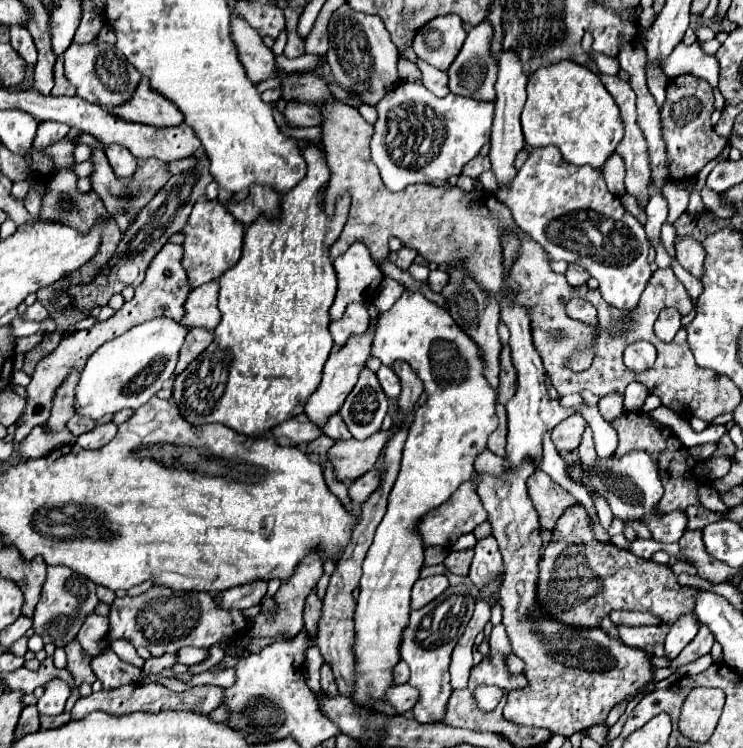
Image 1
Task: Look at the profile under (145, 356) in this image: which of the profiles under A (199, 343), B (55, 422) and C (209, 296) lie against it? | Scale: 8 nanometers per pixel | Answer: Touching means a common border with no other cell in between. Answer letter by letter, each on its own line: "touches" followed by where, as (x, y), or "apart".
A: touches (179, 351)
B: touches (72, 392)
C: touches (183, 325)

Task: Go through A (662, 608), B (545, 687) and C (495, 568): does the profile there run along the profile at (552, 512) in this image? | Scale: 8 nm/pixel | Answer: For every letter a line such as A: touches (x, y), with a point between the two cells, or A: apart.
A: touches (563, 514)
B: touches (530, 499)
C: apart

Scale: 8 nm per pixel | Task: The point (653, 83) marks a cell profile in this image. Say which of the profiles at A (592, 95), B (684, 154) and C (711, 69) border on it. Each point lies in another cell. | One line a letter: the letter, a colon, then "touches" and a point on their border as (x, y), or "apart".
A: apart
B: touches (665, 95)
C: touches (663, 72)

